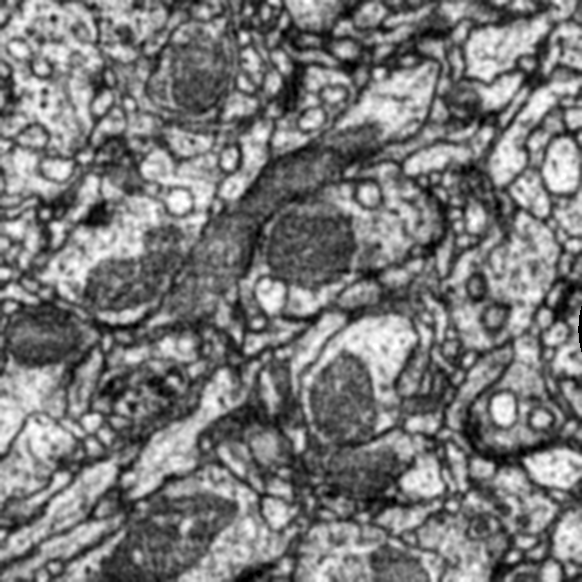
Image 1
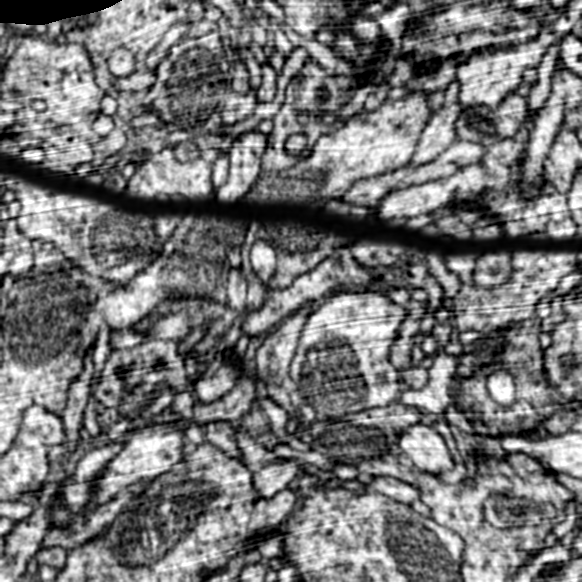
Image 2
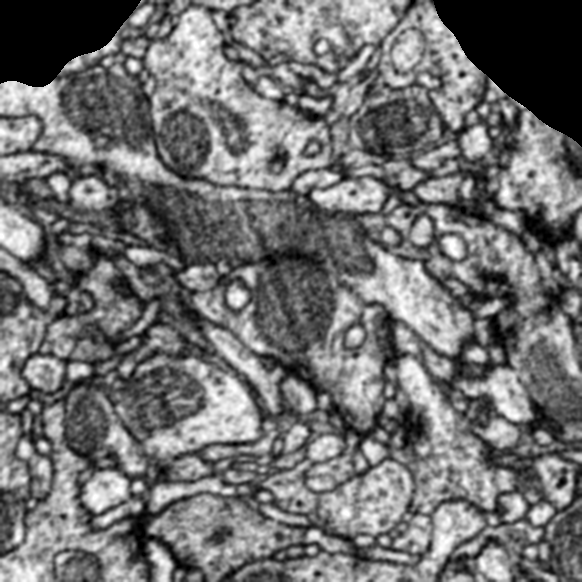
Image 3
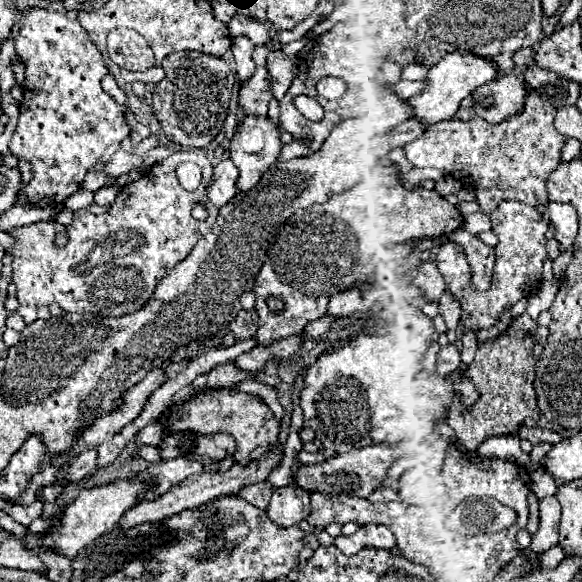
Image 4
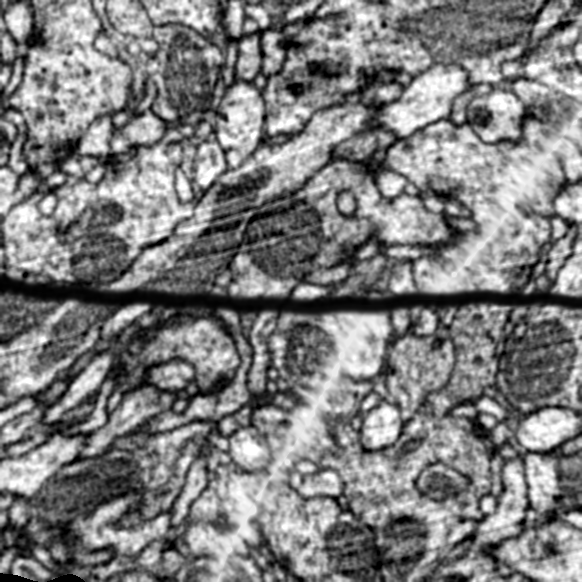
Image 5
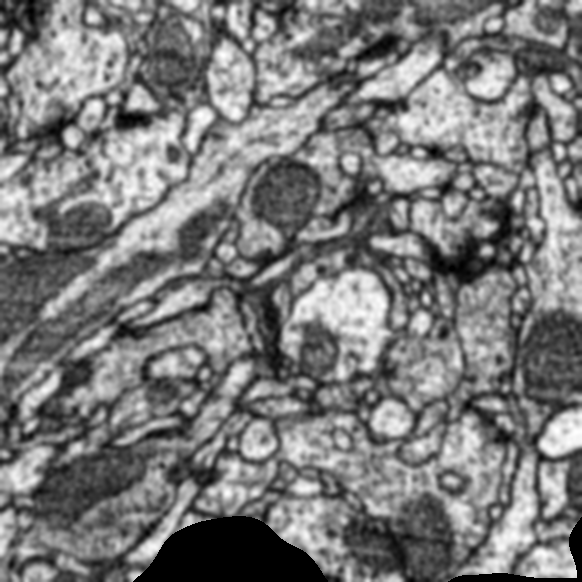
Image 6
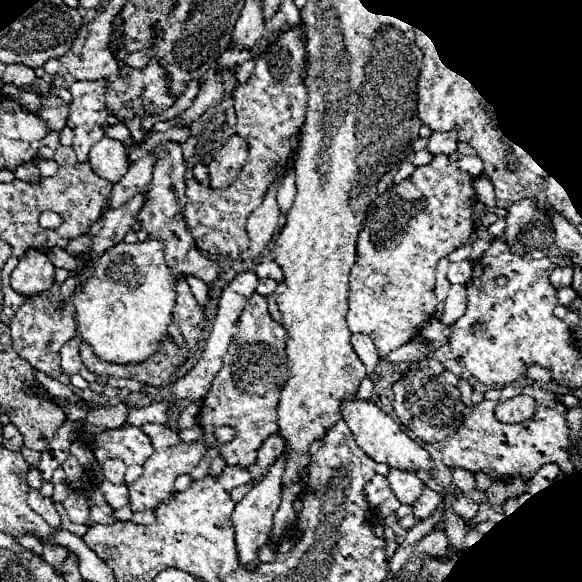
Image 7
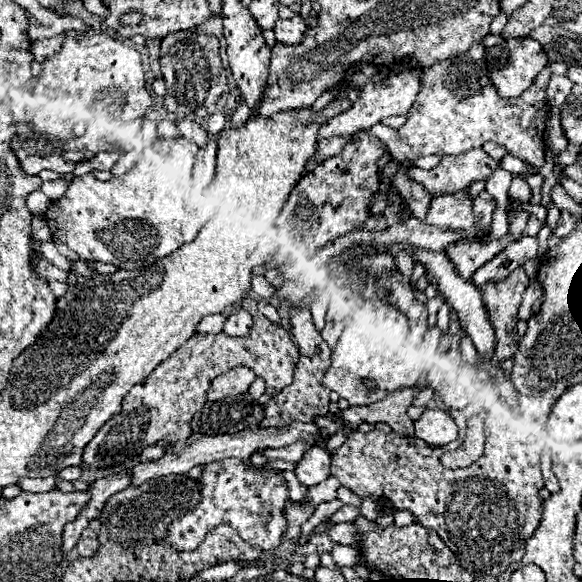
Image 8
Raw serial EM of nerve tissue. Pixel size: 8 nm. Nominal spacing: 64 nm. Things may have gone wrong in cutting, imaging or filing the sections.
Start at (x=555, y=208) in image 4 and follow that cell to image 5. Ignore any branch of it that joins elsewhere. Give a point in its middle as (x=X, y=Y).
(x=561, y=250)

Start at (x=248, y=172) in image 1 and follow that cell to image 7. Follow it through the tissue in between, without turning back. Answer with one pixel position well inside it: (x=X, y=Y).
(x=380, y=437)

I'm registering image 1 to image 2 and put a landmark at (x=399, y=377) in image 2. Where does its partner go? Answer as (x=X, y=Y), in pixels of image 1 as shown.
(x=407, y=404)

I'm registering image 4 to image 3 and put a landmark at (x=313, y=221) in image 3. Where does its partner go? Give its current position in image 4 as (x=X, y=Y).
(x=259, y=200)

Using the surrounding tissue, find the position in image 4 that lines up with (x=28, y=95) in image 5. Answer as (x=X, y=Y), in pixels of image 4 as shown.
(x=32, y=139)

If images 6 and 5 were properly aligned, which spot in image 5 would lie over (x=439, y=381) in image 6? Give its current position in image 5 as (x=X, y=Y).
(x=432, y=382)

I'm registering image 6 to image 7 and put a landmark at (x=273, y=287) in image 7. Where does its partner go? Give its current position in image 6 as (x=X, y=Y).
(x=224, y=244)

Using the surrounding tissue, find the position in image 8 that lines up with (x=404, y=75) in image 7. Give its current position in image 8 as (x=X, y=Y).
(x=37, y=357)

